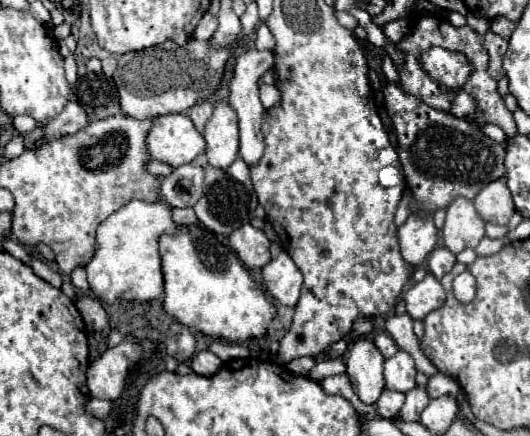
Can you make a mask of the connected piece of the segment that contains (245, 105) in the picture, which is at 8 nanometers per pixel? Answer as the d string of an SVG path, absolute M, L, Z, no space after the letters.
M248 50L236 58L234 78L230 82L230 106L237 114L239 127L239 152L238 156L248 164L254 166L260 162L264 154L264 136L262 136L262 116L264 106L258 98L258 78L274 66L274 54L268 50Z

